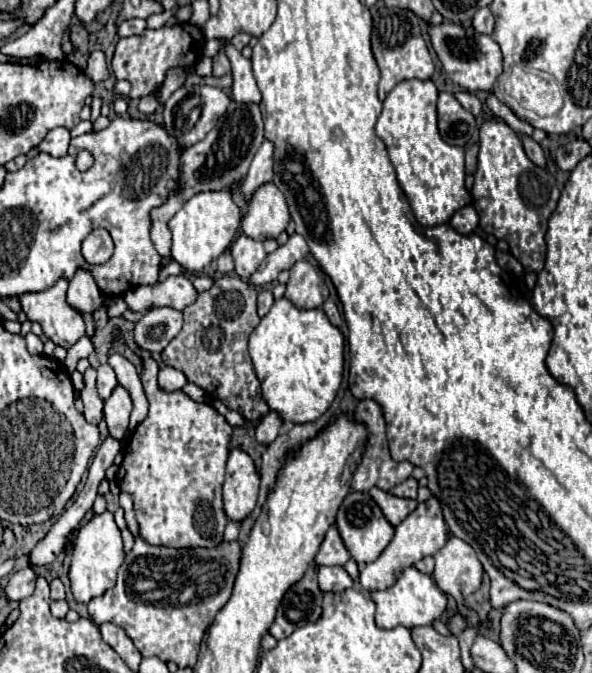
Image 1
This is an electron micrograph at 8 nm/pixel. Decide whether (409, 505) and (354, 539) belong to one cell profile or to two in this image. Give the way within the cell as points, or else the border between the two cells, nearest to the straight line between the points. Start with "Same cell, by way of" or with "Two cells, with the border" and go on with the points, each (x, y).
Two cells, with the border (369, 492), (373, 501), (379, 505), (381, 511), (385, 514), (387, 521), (395, 528)

